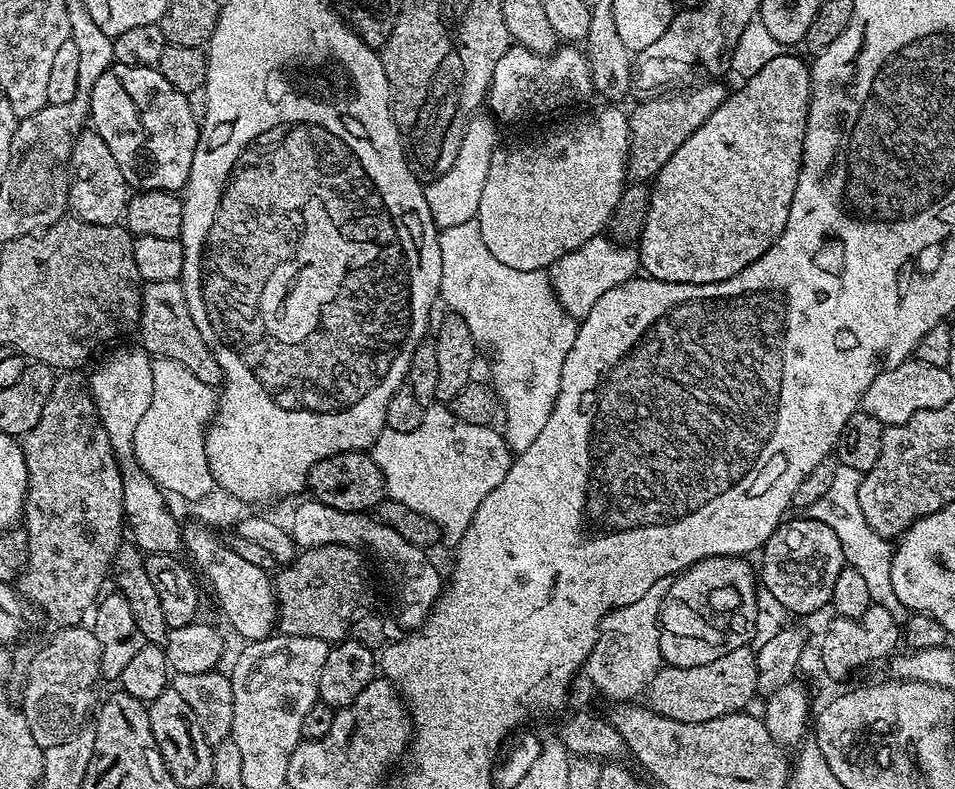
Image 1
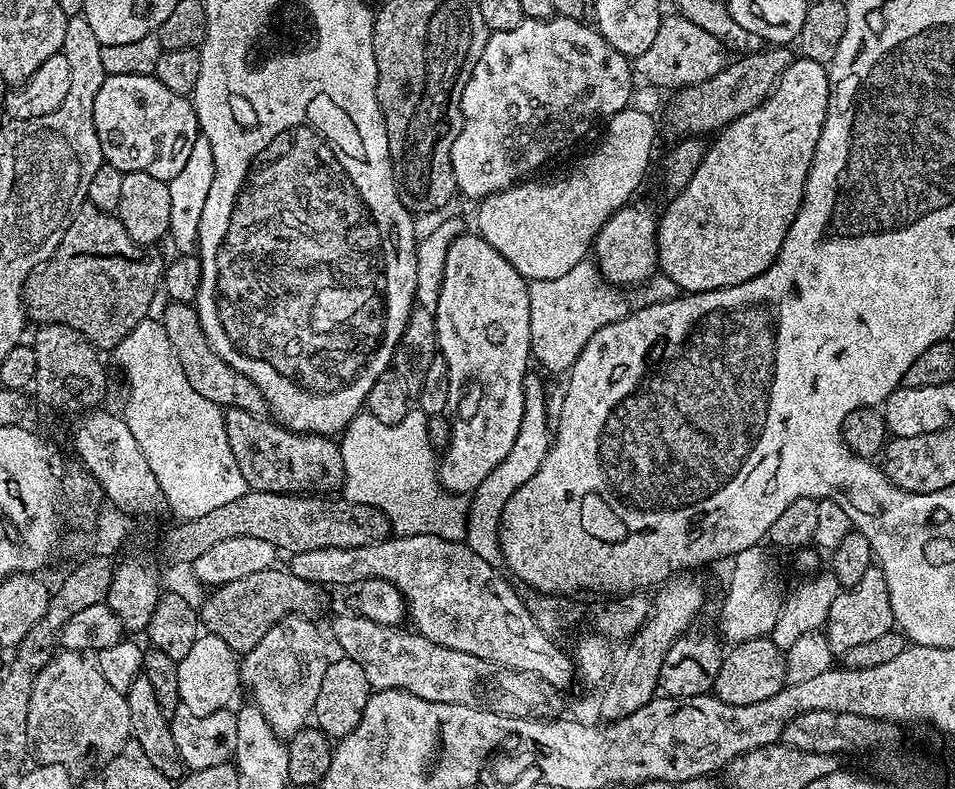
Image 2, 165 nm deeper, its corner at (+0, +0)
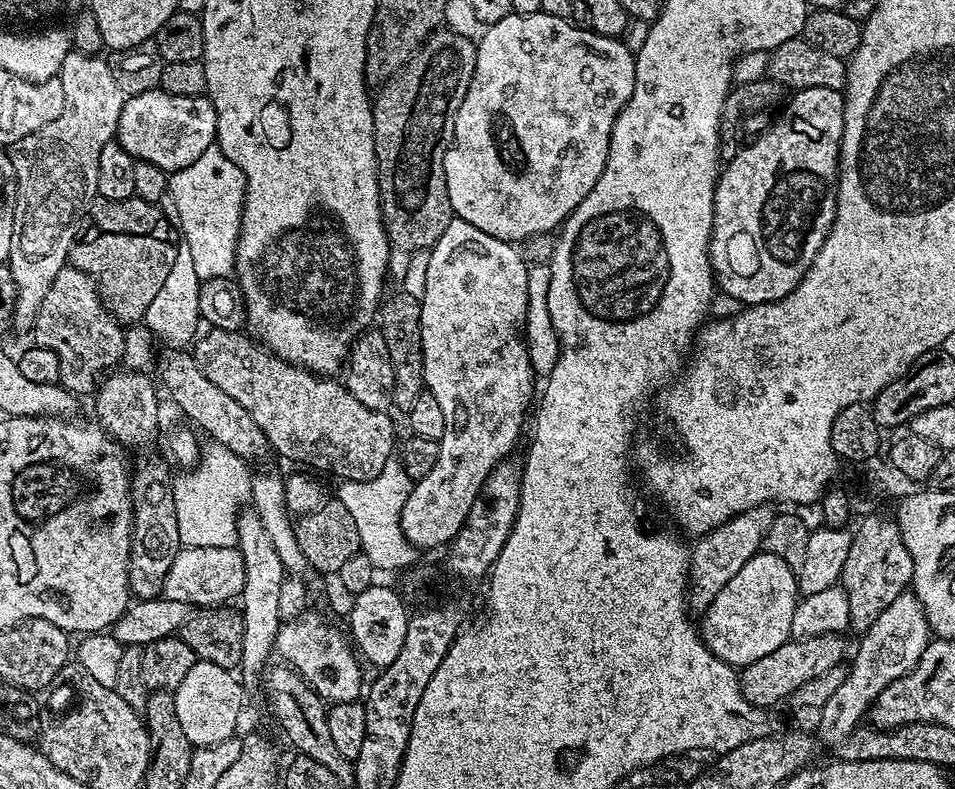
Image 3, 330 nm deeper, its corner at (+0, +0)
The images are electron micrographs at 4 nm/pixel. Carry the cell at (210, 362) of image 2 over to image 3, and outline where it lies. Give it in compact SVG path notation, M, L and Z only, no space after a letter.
M212 328L204 337L201 335L191 345L190 351L200 372L206 374L214 386L230 394L230 398L239 402L242 410L246 410L246 414L258 422L258 430L262 430L268 439L269 449L273 453L277 452L288 460L297 460L300 464L309 464L320 472L333 472L341 481L372 479L390 461L398 440L391 415L370 410L370 406L362 406L362 402L358 402L358 398L354 398L354 394L350 394L350 390L339 379L325 378L278 360L263 347L253 343L247 335L227 332L221 328Z

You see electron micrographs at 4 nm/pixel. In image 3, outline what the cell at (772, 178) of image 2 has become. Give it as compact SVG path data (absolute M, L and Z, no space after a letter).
M826 86L801 88L791 93L783 108L784 113L753 144L745 143L737 155L723 165L716 178L716 213L712 216L708 261L712 263L715 287L721 293L740 300L744 306L769 304L771 300L781 300L793 292L804 271L812 265L836 217L844 93Z

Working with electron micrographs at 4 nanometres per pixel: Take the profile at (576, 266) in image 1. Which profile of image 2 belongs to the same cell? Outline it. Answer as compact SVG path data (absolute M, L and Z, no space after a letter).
M590 260L576 264L569 272L552 280L534 280L529 283L528 293L530 294L530 338L533 359L536 359L548 370L561 372L561 374L571 371L578 354L585 348L586 342L590 340L594 333L610 322L621 320L632 311L645 308L646 305L656 304L658 301L672 301L680 295L676 283L671 282L668 276L658 272L643 285L635 285L627 292L617 290L610 285L603 276L600 269Z

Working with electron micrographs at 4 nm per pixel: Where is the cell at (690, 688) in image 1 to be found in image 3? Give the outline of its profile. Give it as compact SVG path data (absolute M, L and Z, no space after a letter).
M831 632L825 636L810 636L807 638L791 638L778 649L771 651L770 654L763 655L756 662L750 663L742 668L739 673L740 678L740 695L746 698L746 702L753 709L768 710L771 704L787 701L788 697L794 694L794 690L798 690L798 686L806 686L806 682L810 682L810 678L818 678L822 674L826 674L826 670L832 670L834 666L844 664L844 639L843 635Z

